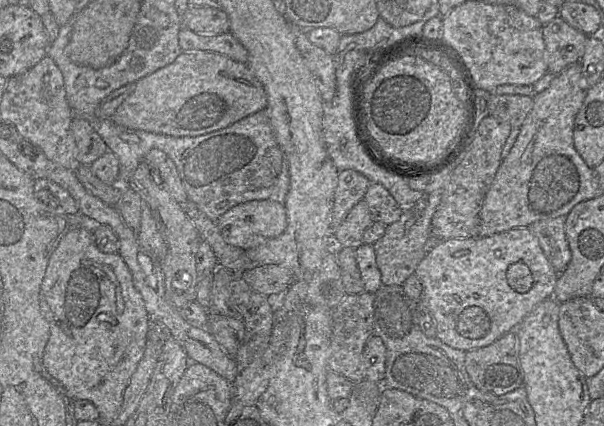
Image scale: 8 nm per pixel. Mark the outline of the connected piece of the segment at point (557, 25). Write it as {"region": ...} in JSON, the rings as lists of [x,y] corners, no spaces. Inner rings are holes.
{"region":[[[557,16],[542,26],[547,73],[559,74],[569,65],[580,62],[587,35]]]}

